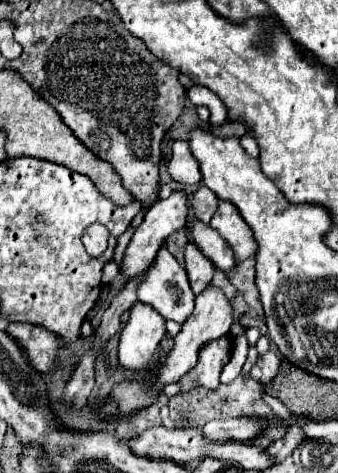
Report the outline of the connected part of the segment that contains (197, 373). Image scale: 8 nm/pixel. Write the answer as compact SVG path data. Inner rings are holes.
M221 336L213 342L207 342L201 348L201 354L197 354L197 366L185 378L181 378L181 396L195 390L197 386L205 386L209 390L215 390L219 386L219 376L223 366L231 358L231 338Z

